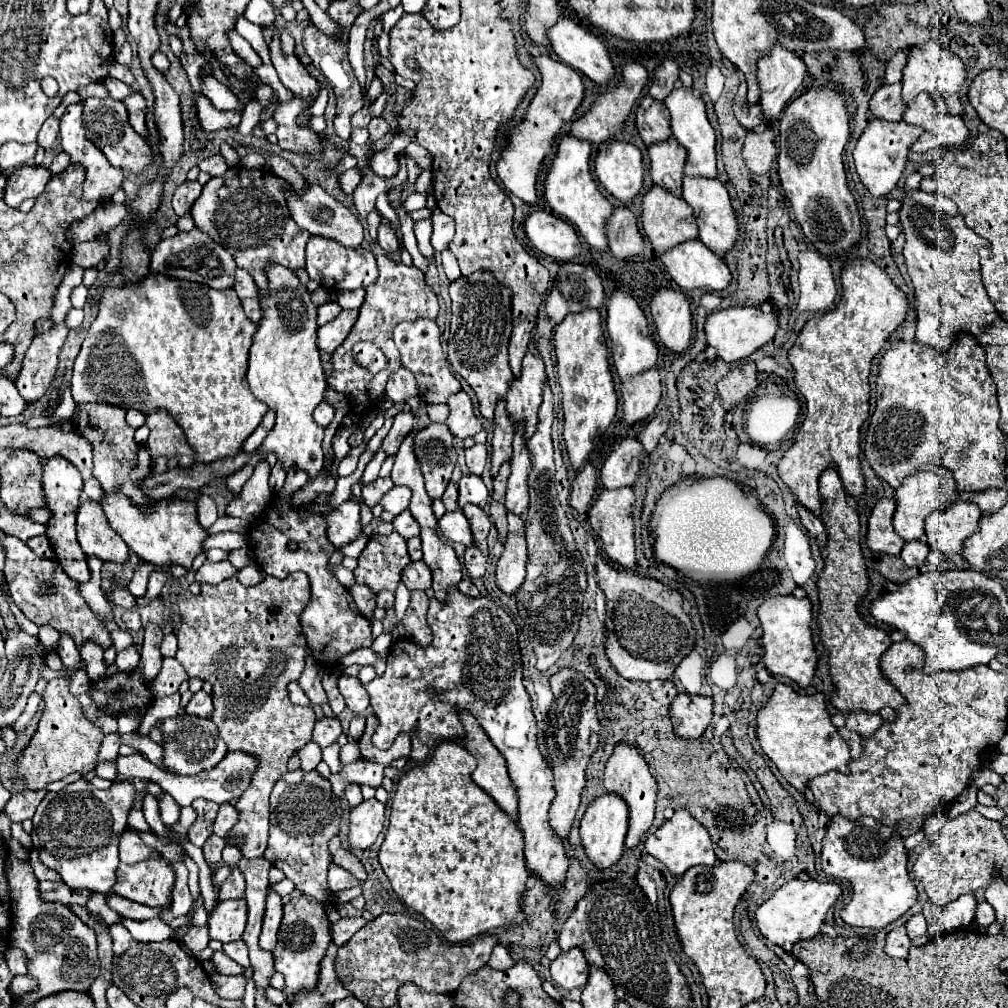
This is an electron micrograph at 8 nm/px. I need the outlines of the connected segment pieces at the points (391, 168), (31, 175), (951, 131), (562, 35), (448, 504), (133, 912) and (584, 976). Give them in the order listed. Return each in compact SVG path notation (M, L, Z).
M395 136L393 142L389 144L389 148L379 150L379 152L375 152L375 154L371 156L371 170L373 170L375 174L379 174L379 176L385 176L385 178L395 176L397 170L399 170L397 156L399 156L401 150L405 150L405 146L409 143L411 143L410 140L407 142L405 138Z
M21 166L21 168L17 168L7 178L3 202L17 208L23 200L37 198L45 190L45 184L49 182L49 178L51 178L51 172L43 166Z
M919 94L913 102L909 102L903 120L925 130L923 136L911 146L911 152L929 152L937 146L961 148L969 140L969 130L961 116L939 110L929 94Z
M561 18L549 28L551 50L561 62L589 76L593 82L607 86L615 76L615 66L603 42L569 18Z
M449 482L449 486L447 486L447 490L445 490L441 500L443 500L443 504L445 504L445 508L449 512L459 510L459 504L457 504L457 484L455 482Z
M109 894L107 904L117 914L121 914L123 918L131 918L131 920L151 920L151 918L159 918L161 912L163 912L163 908L159 908L159 906L151 908L151 906L145 906L145 904L125 900L125 898L117 896L117 894Z
M573 946L567 952L561 952L551 962L551 976L553 976L553 982L557 982L567 990L583 988L589 980L589 962L585 958L585 952L579 946Z

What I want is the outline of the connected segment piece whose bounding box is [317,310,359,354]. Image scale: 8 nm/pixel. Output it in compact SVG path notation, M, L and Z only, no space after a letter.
M341 310L341 314L335 320L321 326L317 330L319 350L333 354L343 344L343 340L347 338L349 330L353 328L353 322L357 322L357 314L359 314L359 310Z

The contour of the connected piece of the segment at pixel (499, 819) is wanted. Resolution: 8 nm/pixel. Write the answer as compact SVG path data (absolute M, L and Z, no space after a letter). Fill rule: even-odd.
M443 742L439 744L439 748L435 750L433 758L425 764L425 766L417 766L413 770L409 770L407 774L401 776L401 780L395 786L395 796L393 796L393 804L391 804L391 818L389 818L389 828L385 834L385 840L381 844L379 850L379 862L383 872L387 874L387 878L391 880L391 886L395 890L395 894L403 900L403 904L407 908L413 908L415 912L423 914L431 924L435 924L439 928L439 932L449 940L449 942L465 942L473 936L479 936L487 930L493 928L511 928L511 926L519 926L525 920L525 910L523 910L523 894L527 892L527 878L531 876L525 864L525 856L523 856L523 834L517 828L517 824L493 802L493 798L489 794L485 794L473 780L471 780L471 772L475 770L477 760L459 744L455 742Z

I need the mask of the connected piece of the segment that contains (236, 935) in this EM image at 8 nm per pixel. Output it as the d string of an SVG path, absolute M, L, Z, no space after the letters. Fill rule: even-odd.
M243 900L217 902L207 922L209 938L221 942L239 940L243 936L245 922L247 922L247 906Z

